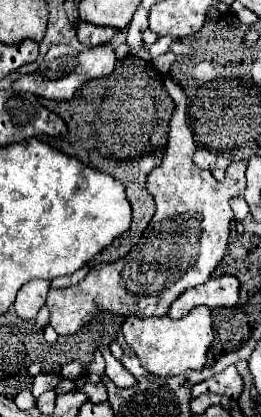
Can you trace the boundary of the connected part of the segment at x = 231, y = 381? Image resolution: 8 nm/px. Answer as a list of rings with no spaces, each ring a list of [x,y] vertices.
[[[227,366],[221,374],[211,376],[209,380],[203,380],[195,386],[203,386],[203,392],[221,394],[221,396],[227,396],[227,398],[233,398],[233,400],[237,400],[241,390],[243,390],[243,382],[241,382],[241,376],[237,374],[235,366]]]

